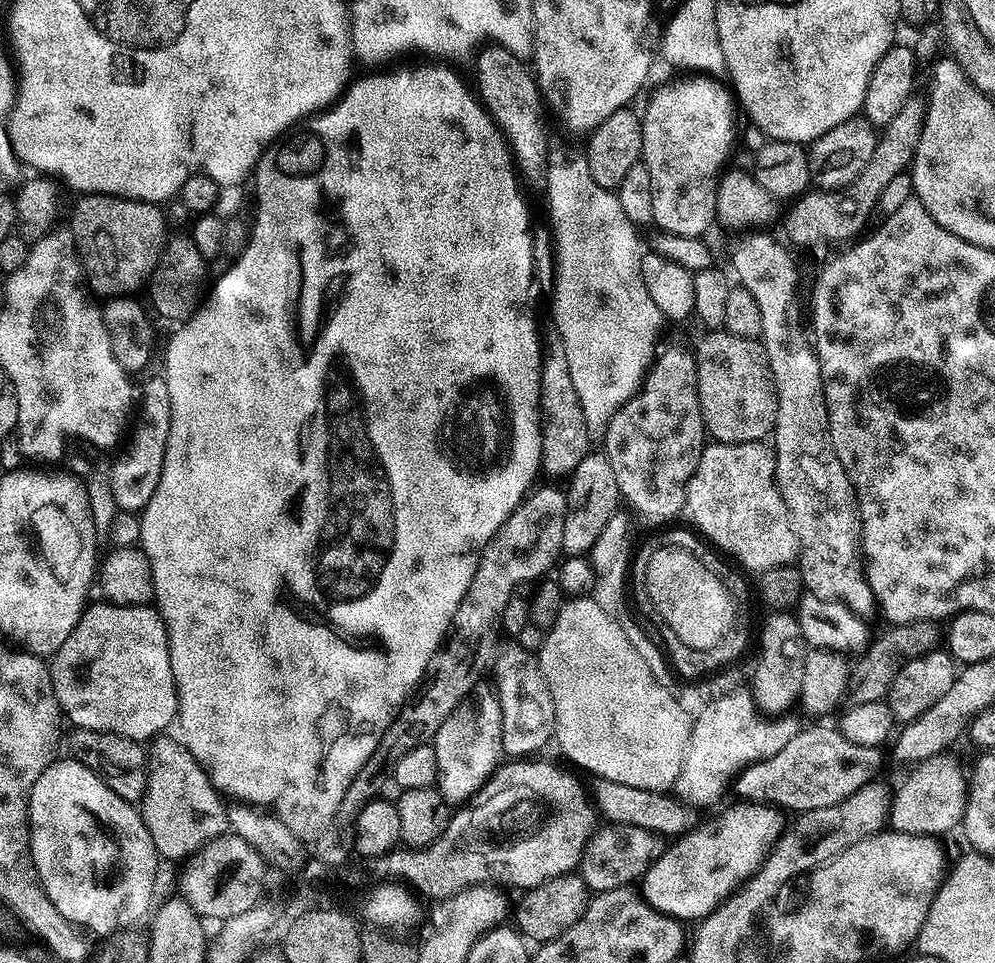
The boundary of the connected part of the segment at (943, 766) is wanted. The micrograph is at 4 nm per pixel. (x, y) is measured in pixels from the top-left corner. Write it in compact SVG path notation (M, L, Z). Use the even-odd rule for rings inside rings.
M952 754L926 758L909 772L912 773L901 782L900 789L893 791L890 796L890 811L886 820L891 831L903 835L940 838L943 832L951 828L959 829L968 801L968 781L965 773L960 773Z

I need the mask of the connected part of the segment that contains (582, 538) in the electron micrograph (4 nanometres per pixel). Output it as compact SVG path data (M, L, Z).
M592 450L578 462L578 466L567 481L566 491L566 523L562 526L562 549L570 556L583 556L591 553L594 542L598 542L598 534L602 534L606 522L618 511L622 497L618 490L618 482L614 478L614 469L603 451Z

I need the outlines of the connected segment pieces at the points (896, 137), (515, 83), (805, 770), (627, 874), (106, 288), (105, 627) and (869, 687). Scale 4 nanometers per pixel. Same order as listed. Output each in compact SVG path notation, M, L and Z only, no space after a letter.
M912 95L906 106L902 106L900 113L879 129L874 158L866 162L862 174L858 174L854 182L839 190L809 190L791 201L789 208L792 209L784 216L784 232L788 235L789 245L797 244L800 248L828 248L831 244L844 243L847 245L869 227L868 219L871 218L872 211L875 213L879 209L882 190L886 189L898 174L907 172L912 167L912 160L922 136L925 105L923 95Z
M487 43L477 54L474 68L478 84L476 90L481 103L507 137L517 165L523 171L539 173L545 167L550 140L546 138L540 124L542 96L535 85L533 75L529 71L527 73L527 67L500 44Z
M801 727L794 738L790 738L785 748L778 750L774 758L766 758L745 768L734 780L734 787L741 801L750 804L762 804L779 808L788 814L809 812L822 806L834 806L846 798L850 798L858 790L869 787L873 783L872 778L880 766L880 748L870 746L858 746L858 742L850 742L850 738L842 735L839 727L832 728L808 728Z
M605 823L588 843L580 859L578 874L592 894L627 888L644 877L646 870L650 870L653 862L664 853L665 847L661 837L655 836L650 830L642 830L642 826Z
M84 194L78 200L70 231L84 264L87 287L103 298L132 296L139 288L141 291L158 266L170 236L163 211L157 205L121 196Z
M92 602L85 607L84 613L78 618L78 622L70 634L70 638L66 638L66 642L62 642L62 646L50 657L56 707L62 713L63 719L65 721L69 720L73 724L73 729L86 732L109 732L110 734L118 734L122 738L130 738L131 740L151 741L165 730L168 730L171 724L173 727L180 710L180 698L176 692L174 670L170 668L170 646L168 645L168 631L164 625L164 619L162 619L155 607L147 604L122 606L121 604L113 604L111 602L99 603L95 604L95 602Z
M923 620L922 622L910 622L909 624L893 624L885 627L885 632L880 637L873 639L859 653L860 661L851 665L852 673L848 679L847 699L853 705L862 702L878 702L884 700L888 694L888 687L894 682L896 677L896 669L904 663L905 660L913 660L926 652L933 651L937 647L936 644L941 643L942 632L940 632L935 623L931 620Z

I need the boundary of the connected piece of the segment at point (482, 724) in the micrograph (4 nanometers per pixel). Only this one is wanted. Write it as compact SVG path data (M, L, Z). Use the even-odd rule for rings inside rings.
M481 682L438 726L438 734L431 742L438 758L435 787L440 789L449 805L459 806L472 797L496 773L505 755L502 744L502 706L497 689L491 683Z

